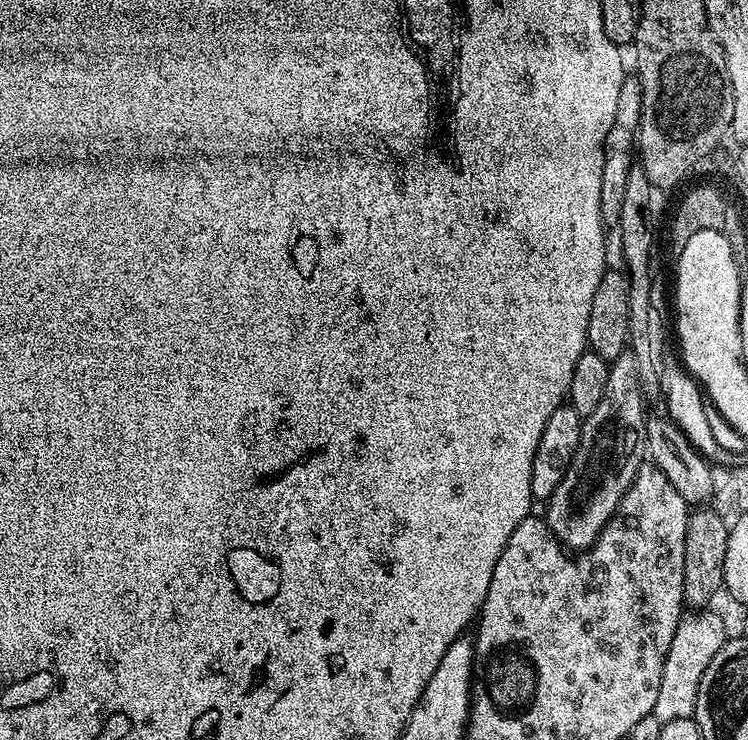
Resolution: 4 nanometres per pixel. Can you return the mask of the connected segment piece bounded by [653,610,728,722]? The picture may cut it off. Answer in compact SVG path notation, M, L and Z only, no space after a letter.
M698 610L681 619L663 664L662 683L653 716L666 722L695 715L698 682L701 681L711 658L714 658L727 639L722 620L711 610Z

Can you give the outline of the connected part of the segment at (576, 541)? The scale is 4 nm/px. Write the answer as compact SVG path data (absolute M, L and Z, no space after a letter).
M625 350L610 361L606 391L589 416L583 417L578 450L566 470L566 478L558 482L558 490L546 502L548 529L568 550L591 548L607 526L620 499L632 484L636 471L646 456L646 411L639 380L638 358Z

